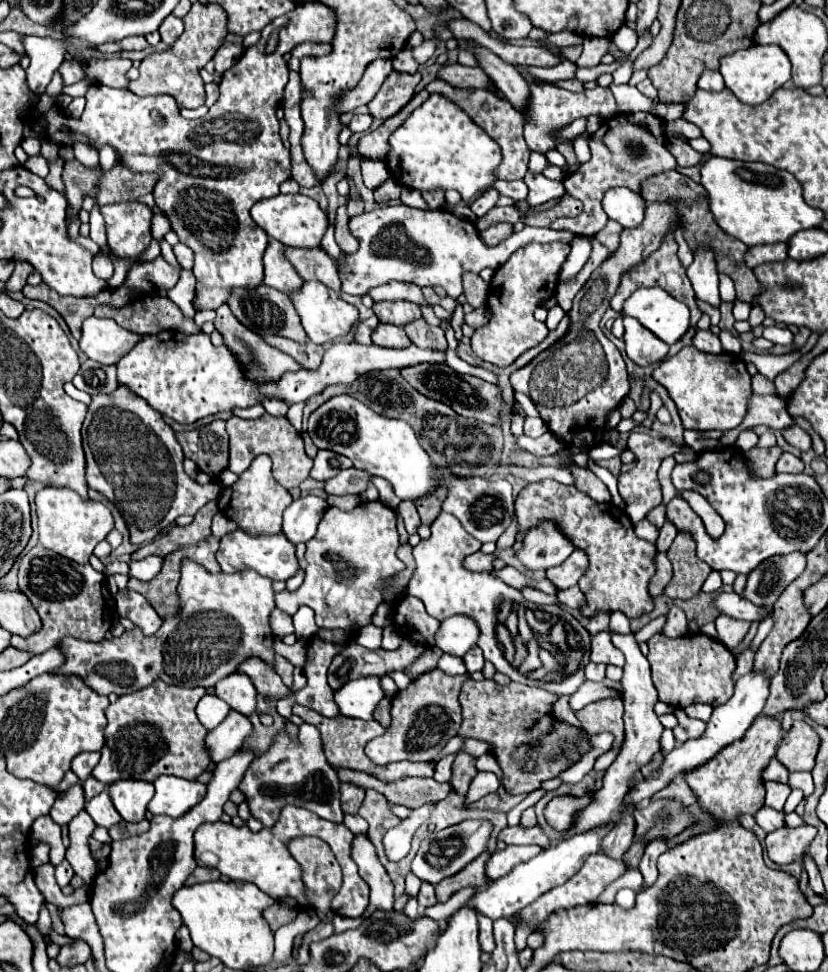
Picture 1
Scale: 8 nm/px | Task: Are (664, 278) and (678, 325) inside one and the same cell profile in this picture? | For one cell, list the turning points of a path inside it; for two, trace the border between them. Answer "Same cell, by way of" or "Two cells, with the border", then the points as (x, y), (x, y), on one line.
Two cells, with the border (620, 311), (625, 300), (635, 290), (642, 287), (659, 287), (666, 290), (673, 298), (687, 304), (690, 310), (691, 327)

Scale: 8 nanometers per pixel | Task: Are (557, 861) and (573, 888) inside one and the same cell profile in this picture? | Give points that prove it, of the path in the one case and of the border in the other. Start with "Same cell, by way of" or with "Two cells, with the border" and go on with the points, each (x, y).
Two cells, with the border (522, 909), (532, 904), (541, 894), (545, 894), (545, 892), (565, 884), (571, 876), (574, 876), (581, 870), (590, 855), (601, 853)

